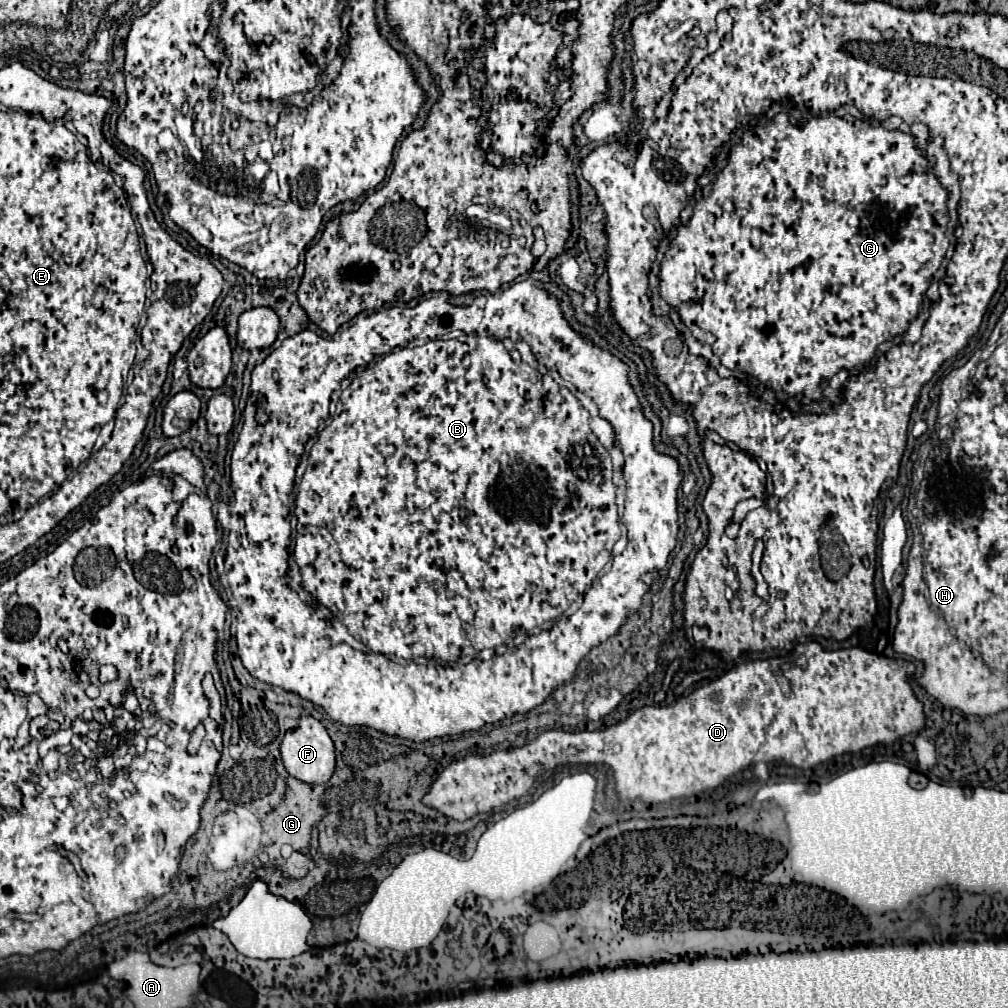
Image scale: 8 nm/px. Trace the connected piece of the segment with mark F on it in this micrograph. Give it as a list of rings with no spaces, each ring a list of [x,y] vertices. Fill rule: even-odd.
[[[302,716],[298,720],[298,726],[290,732],[286,732],[282,746],[282,760],[284,766],[288,770],[290,776],[298,778],[300,782],[308,782],[308,784],[324,784],[330,780],[334,766],[336,766],[336,752],[334,752],[334,744],[326,732],[326,728],[312,716]]]

